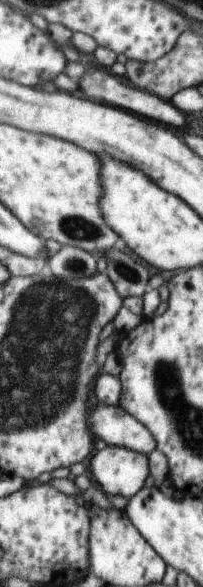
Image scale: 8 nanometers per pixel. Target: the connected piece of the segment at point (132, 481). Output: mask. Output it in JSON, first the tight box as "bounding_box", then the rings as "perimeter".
{"bounding_box":[90,446,148,499],"perimeter":[[[105,446],[93,454],[90,472],[106,496],[130,499],[148,476],[144,454],[118,446]]]}

